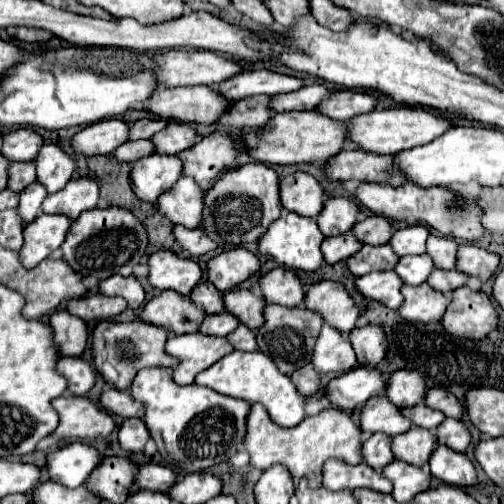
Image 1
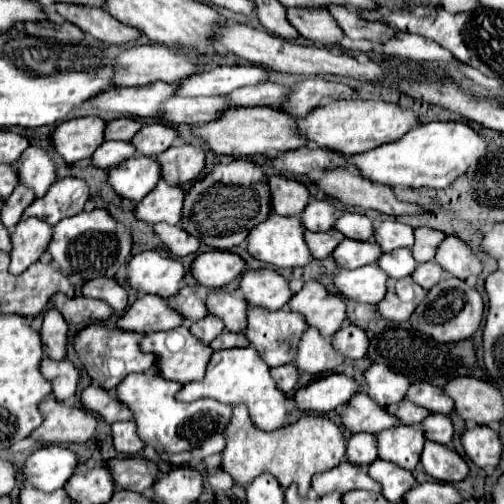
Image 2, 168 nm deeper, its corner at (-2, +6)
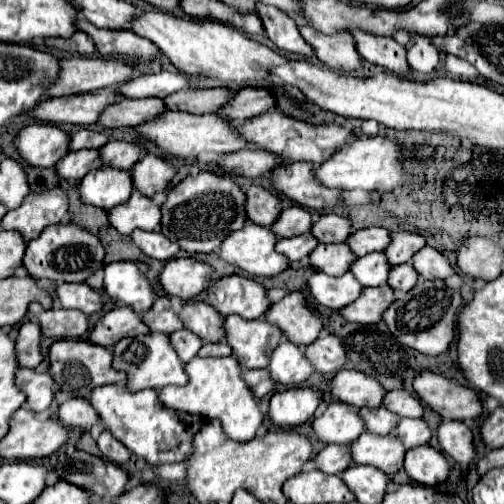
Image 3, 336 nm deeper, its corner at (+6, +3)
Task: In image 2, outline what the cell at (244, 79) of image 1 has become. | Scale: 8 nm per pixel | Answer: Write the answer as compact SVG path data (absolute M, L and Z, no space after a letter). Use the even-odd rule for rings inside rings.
M218 65L208 71L194 73L192 77L186 77L178 83L180 97L198 97L198 95L228 95L234 89L246 87L246 85L258 85L266 83L268 73L262 67L256 65Z

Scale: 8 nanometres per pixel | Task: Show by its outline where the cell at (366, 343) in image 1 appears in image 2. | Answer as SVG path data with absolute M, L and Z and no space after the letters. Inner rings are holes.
M346 325L332 337L332 345L338 353L342 353L348 359L360 359L366 355L368 349L368 337L366 333L356 325Z

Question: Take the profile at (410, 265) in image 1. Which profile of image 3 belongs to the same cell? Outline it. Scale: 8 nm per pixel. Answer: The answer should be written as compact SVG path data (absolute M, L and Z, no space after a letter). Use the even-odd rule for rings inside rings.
M372 252L364 258L354 260L350 266L350 272L358 278L362 286L382 286L388 280L388 272L392 266L388 264L388 258L382 256L382 252Z

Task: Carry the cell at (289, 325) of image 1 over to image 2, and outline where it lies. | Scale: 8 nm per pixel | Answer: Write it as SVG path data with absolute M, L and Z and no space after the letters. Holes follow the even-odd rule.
M248 307L248 325L246 325L246 337L250 341L250 345L258 351L258 355L270 365L270 367L278 367L278 365L286 365L292 363L296 357L296 345L300 341L300 335L306 329L306 321L300 313L290 311L288 307L280 309L280 311L264 311L260 307Z

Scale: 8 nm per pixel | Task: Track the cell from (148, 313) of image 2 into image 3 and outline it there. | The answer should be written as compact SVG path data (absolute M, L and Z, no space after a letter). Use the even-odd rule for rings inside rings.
M120 306L110 310L108 314L104 314L98 324L94 326L94 330L90 332L90 342L94 344L104 344L106 348L116 346L122 338L128 336L138 336L138 334L148 334L150 328L144 324L144 320L140 320L138 312L132 312L132 308L128 306Z

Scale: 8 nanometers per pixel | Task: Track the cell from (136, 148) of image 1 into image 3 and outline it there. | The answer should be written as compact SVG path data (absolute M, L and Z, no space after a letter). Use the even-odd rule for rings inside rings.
M84 148L76 152L68 152L64 160L56 164L56 172L62 180L82 180L88 172L102 168L102 156L98 148Z

